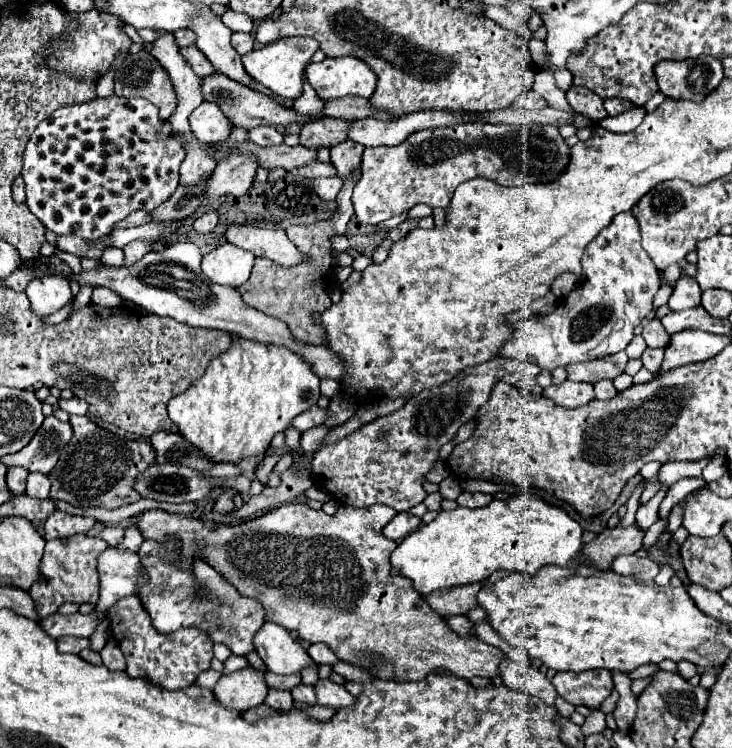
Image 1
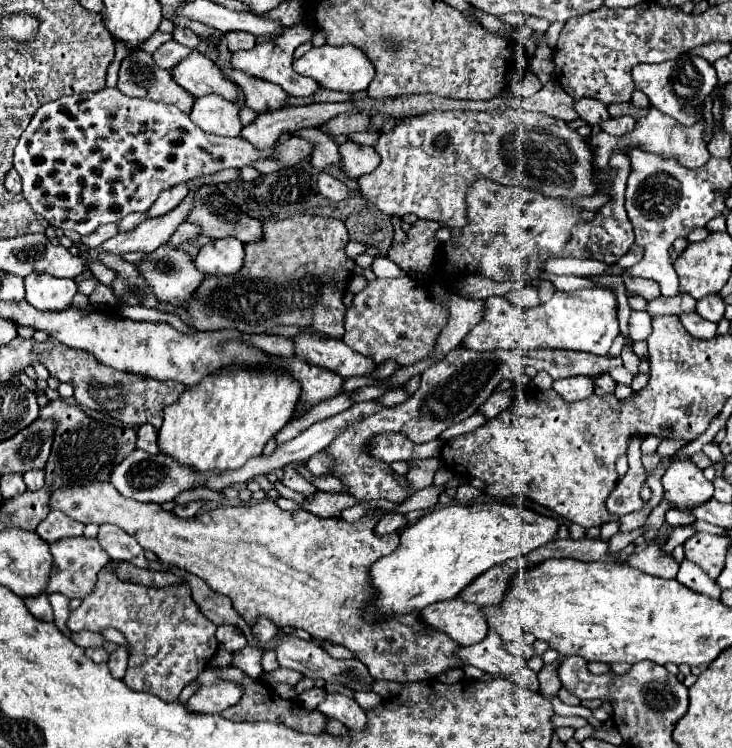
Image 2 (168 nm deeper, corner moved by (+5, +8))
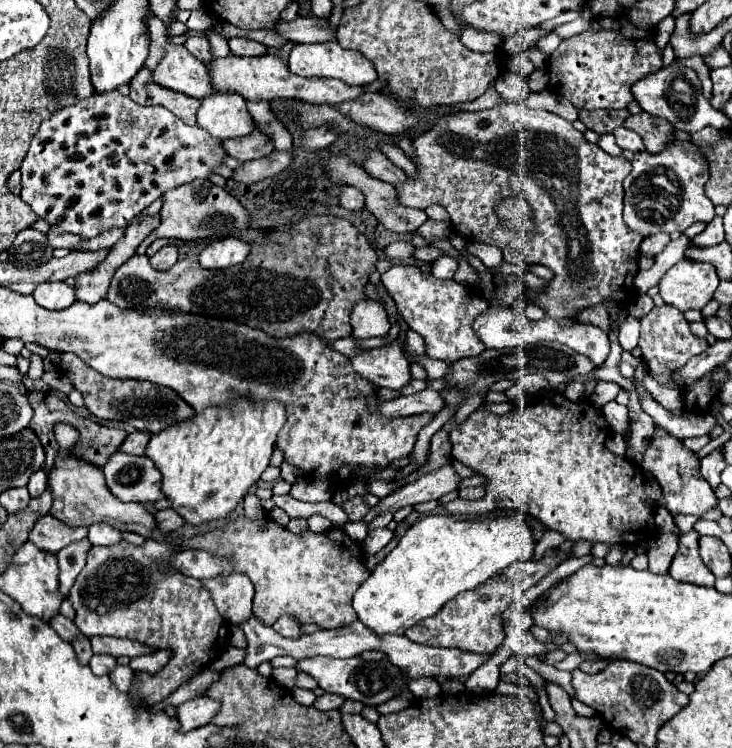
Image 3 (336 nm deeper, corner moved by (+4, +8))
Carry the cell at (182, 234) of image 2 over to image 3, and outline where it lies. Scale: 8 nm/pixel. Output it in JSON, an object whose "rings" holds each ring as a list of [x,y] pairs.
{"rings":[[[168,244],[164,248],[160,248],[152,258],[150,258],[150,264],[154,270],[168,270],[176,264],[178,260],[178,246],[176,244]]]}

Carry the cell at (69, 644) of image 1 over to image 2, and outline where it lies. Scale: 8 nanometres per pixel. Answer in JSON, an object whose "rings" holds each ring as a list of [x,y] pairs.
{"rings":[[[75,632],[71,636],[71,640],[81,648],[97,648],[97,646],[105,644],[105,638],[97,632]]]}

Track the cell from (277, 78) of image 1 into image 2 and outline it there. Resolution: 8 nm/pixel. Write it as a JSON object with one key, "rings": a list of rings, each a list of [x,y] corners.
{"rings":[[[297,24],[297,26],[291,26],[291,28],[285,28],[279,36],[273,36],[265,42],[259,42],[253,50],[243,50],[243,52],[235,52],[233,58],[231,58],[231,66],[235,70],[241,70],[249,76],[255,76],[255,78],[261,78],[261,80],[267,80],[267,82],[273,82],[273,84],[279,84],[287,94],[291,96],[313,96],[321,86],[319,82],[315,82],[313,78],[305,78],[305,76],[299,76],[293,68],[291,68],[291,62],[293,62],[293,52],[299,44],[307,42],[313,38],[313,30],[305,24]]]}

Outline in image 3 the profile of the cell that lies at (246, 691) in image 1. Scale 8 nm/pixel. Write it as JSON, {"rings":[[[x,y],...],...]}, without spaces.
{"rings":[[[200,696],[200,698],[192,698],[184,704],[180,704],[176,708],[176,718],[180,722],[180,730],[188,732],[192,728],[200,728],[204,724],[210,724],[212,718],[218,714],[220,710],[220,702],[208,696]]]}

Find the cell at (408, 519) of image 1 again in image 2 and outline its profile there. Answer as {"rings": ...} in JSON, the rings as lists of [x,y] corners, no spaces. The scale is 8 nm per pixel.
{"rings":[[[393,512],[393,514],[387,514],[387,516],[383,516],[377,524],[375,524],[375,534],[377,536],[385,536],[385,534],[391,534],[391,532],[395,532],[399,526],[403,526],[403,524],[407,524],[407,520],[401,516],[401,514],[397,514],[397,512]]]}

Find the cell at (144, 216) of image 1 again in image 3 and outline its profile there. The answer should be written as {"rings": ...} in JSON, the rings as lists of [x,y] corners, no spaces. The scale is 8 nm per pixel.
{"rings":[[[56,226],[54,228],[50,228],[50,232],[48,232],[48,238],[50,238],[50,242],[54,242],[54,248],[76,248],[76,246],[80,246],[82,242],[84,242],[84,238],[82,236],[72,236],[72,234],[68,234],[68,232],[62,232],[62,230],[58,230]]]}

